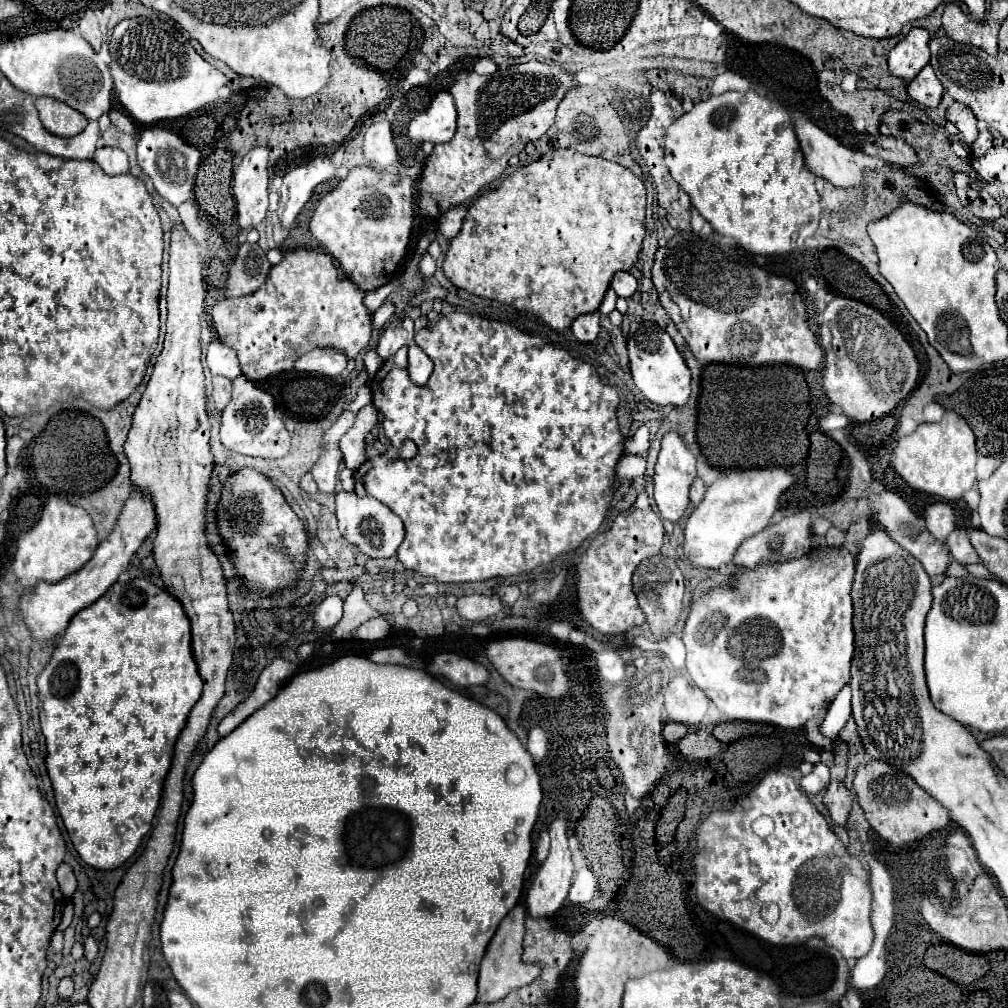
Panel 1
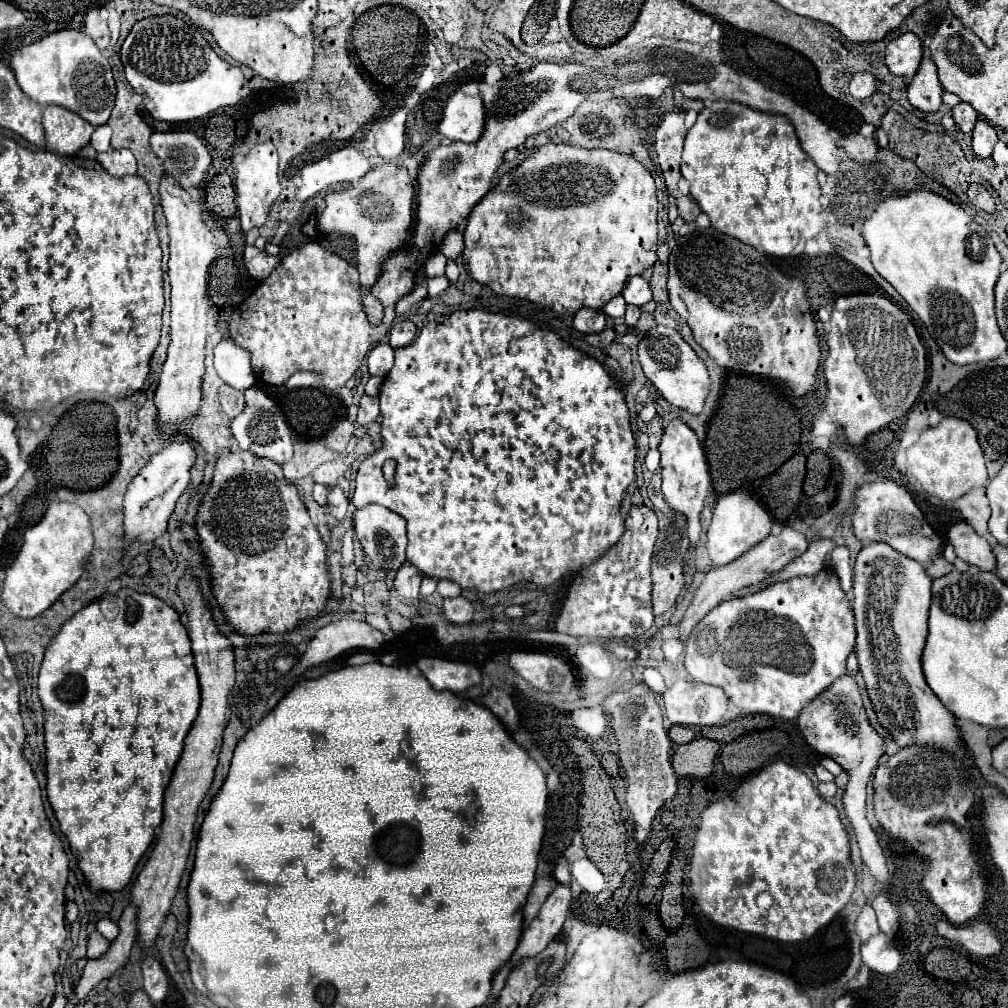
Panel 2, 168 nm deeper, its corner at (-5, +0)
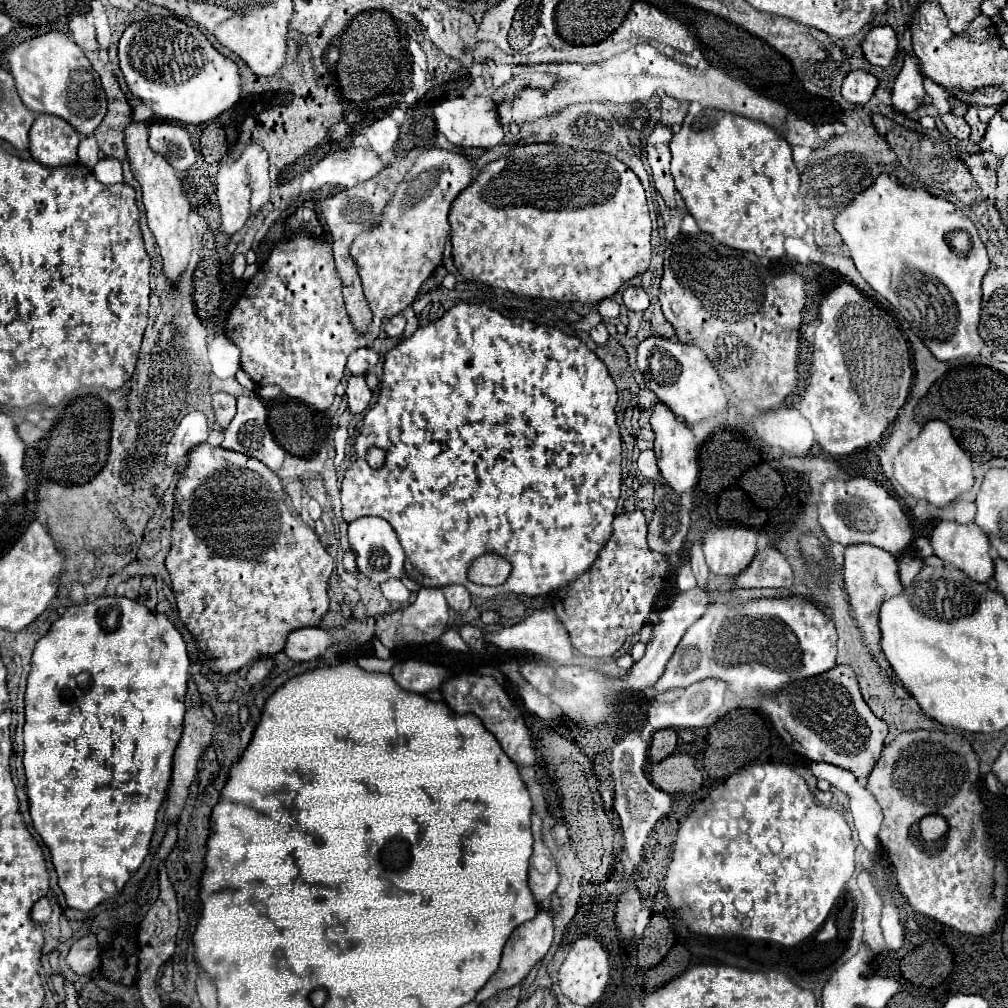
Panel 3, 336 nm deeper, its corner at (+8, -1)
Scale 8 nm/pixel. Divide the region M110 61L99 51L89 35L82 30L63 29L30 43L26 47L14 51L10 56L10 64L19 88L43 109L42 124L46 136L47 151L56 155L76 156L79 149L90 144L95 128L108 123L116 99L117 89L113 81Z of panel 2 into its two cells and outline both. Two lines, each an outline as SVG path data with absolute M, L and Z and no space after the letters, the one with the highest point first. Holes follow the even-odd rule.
M63 29L14 51L10 64L19 88L40 107L58 105L74 111L97 128L108 123L116 99L110 61L82 30Z
M46 105L42 124L46 136L47 151L56 155L76 156L79 149L90 144L94 125L80 115L58 105Z

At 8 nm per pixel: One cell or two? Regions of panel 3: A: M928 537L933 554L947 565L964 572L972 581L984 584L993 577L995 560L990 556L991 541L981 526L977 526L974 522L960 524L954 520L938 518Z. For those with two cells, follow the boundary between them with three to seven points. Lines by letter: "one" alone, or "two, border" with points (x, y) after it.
A: one

